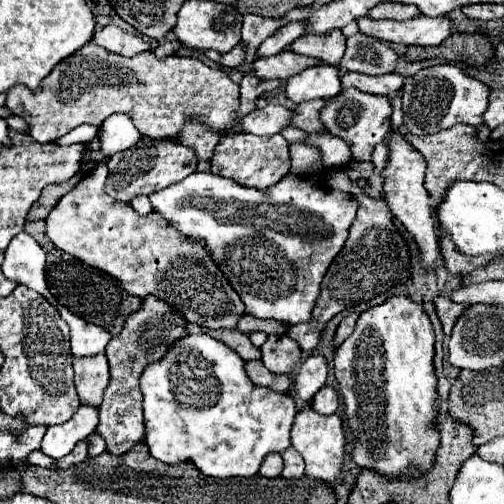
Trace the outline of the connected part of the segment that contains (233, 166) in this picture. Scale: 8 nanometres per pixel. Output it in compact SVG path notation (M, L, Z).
M231 133L221 139L211 159L211 173L233 179L239 185L253 189L269 189L271 185L279 183L289 173L289 169L291 169L289 143L285 141L283 135L257 137L251 133Z

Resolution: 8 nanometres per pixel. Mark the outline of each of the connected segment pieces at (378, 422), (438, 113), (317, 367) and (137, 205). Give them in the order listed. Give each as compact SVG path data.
M393 295L391 299L387 299L385 303L377 305L377 307L371 307L367 309L365 313L361 313L359 321L357 321L357 327L355 331L351 333L351 337L347 337L339 347L337 347L337 353L335 353L335 361L333 361L333 371L335 371L335 377L339 381L339 393L343 397L343 403L345 403L345 413L347 413L347 427L349 431L353 433L355 439L359 439L355 443L355 449L351 453L351 459L361 465L361 467L367 467L367 469L375 469L387 477L405 477L409 469L431 469L433 465L433 459L435 459L435 453L437 453L437 447L439 447L439 433L435 429L435 417L437 417L437 377L435 377L435 367L433 367L433 343L435 343L435 335L433 335L433 327L431 327L431 321L427 317L427 313L421 309L419 303L415 303L411 297L405 297L405 295Z
M441 63L435 67L425 67L417 71L413 77L405 79L403 85L403 115L405 127L413 135L431 135L443 129L449 129L457 123L467 123L481 133L481 137L489 137L491 129L483 125L481 115L487 111L491 89L475 77L465 75L457 65Z
M322 355L310 356L301 365L299 373L293 375L295 387L291 389L291 393L303 401L311 401L313 395L325 385L327 375L329 375L327 359Z
M145 195L135 197L135 199L131 201L131 207L133 207L139 215L147 215L147 213L153 211L153 207L151 207L151 203L149 203L149 197L145 197Z

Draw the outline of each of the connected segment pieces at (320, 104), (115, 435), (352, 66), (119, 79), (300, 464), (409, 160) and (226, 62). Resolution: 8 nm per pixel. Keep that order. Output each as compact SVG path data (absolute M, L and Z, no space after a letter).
M319 99L319 101L311 101L311 103L301 103L295 109L295 117L293 117L293 125L307 131L307 133L325 133L325 125L319 119L319 111L327 105L327 99Z
M145 297L139 311L131 313L123 325L123 331L107 343L105 355L111 365L111 383L105 389L105 399L99 407L99 425L97 433L107 441L107 451L113 455L127 453L133 445L143 441L145 425L143 425L143 395L139 387L139 377L149 363L161 361L165 351L187 333L187 321L183 321L181 313L175 313L171 305L155 299Z
M357 33L347 39L347 51L339 63L339 69L343 67L345 71L357 71L365 75L387 75L395 71L397 59L399 55L391 47Z
M87 43L75 55L55 65L55 69L39 83L39 89L31 91L25 85L11 87L7 91L5 107L11 109L13 115L19 115L25 119L25 123L29 125L31 137L39 143L57 141L59 137L67 135L69 131L73 131L83 123L99 127L113 113L131 115L133 125L139 129L141 135L147 135L151 139L171 139L171 137L177 137L177 133L181 131L181 125L193 117L205 121L213 129L231 127L235 111L239 107L239 85L233 83L225 71L213 69L201 63L199 59L173 55L161 61L151 51L141 53L137 57L121 57L105 51L95 43Z
M289 447L287 451L283 451L281 455L283 455L283 461L285 461L281 477L287 477L287 479L299 479L299 477L303 477L303 473L305 473L305 461L303 461L303 457L293 447Z
M395 131L389 137L389 165L383 169L383 177L385 177L385 201L391 209L391 213L403 223L403 227L413 235L419 253L421 253L421 263L425 269L433 269L437 255L439 255L439 229L437 229L437 217L433 215L433 205L431 205L431 197L423 187L423 179L425 179L425 159L419 155L419 151L415 151L415 147L411 147L405 141L405 135Z
M237 45L235 49L231 49L231 51L225 53L225 55L221 55L221 53L217 53L217 51L215 51L215 55L213 55L213 51L209 49L209 51L205 53L205 57L213 59L215 63L219 63L219 65L223 65L223 67L235 69L235 67L239 67L239 65L245 61L245 49L243 49L243 45Z

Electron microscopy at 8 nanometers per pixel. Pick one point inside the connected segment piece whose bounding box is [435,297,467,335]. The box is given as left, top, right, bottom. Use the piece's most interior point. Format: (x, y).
(448, 311)

